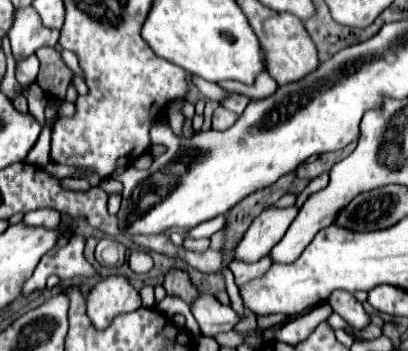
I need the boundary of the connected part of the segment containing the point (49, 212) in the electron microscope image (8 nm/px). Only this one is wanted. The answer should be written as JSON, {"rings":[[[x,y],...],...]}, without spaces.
{"rings":[[[37,209],[37,211],[27,213],[25,219],[23,219],[23,223],[25,225],[43,225],[43,227],[55,229],[61,223],[61,215],[55,209]]]}

